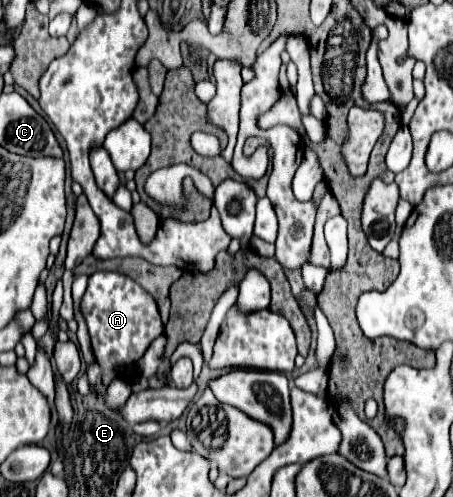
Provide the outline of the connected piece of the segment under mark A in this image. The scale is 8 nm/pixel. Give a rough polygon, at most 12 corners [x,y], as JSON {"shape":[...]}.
{"shape":[[91,274],[81,310],[105,384],[163,334],[155,298]]}

